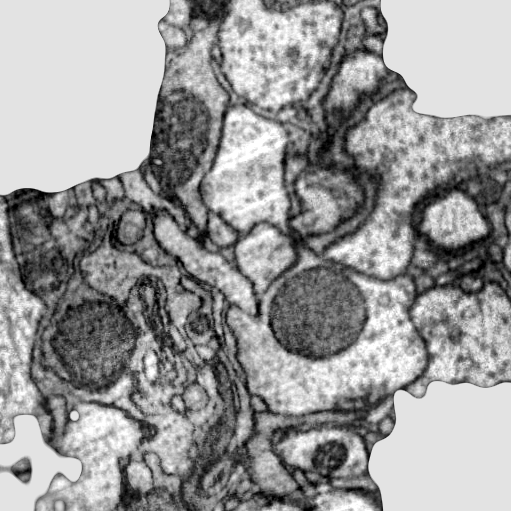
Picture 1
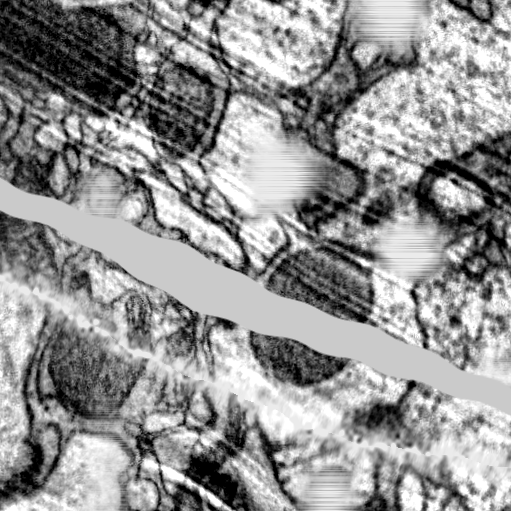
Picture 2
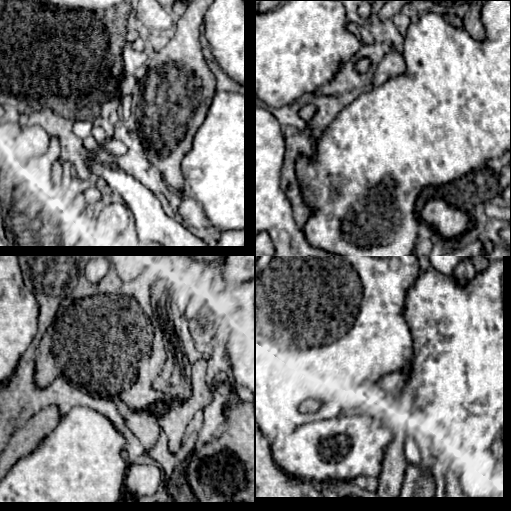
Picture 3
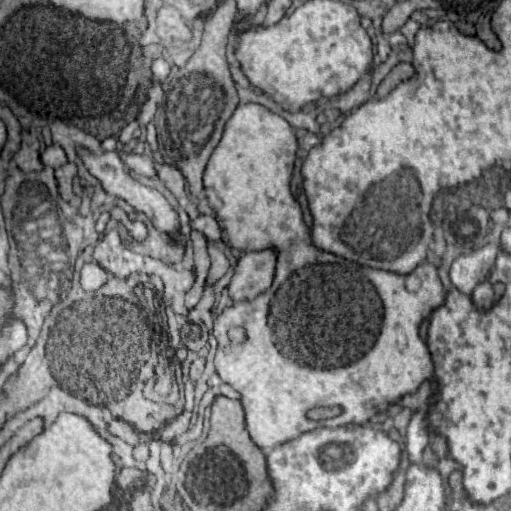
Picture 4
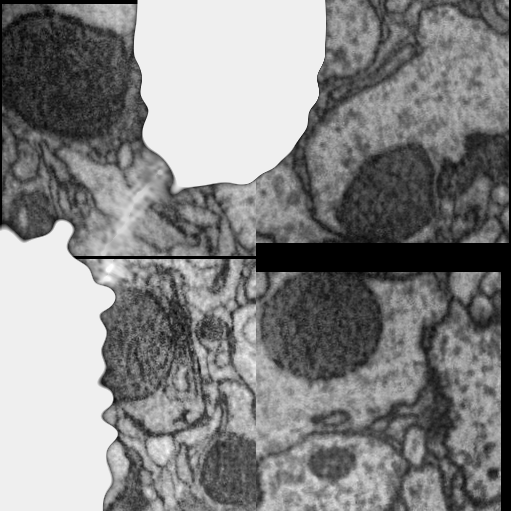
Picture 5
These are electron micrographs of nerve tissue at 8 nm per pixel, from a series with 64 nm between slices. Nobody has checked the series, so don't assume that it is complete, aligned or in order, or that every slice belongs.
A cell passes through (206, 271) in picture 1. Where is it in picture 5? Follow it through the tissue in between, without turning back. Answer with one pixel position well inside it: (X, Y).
(106, 182)

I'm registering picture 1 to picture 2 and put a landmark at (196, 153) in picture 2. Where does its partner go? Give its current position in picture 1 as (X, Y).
(196, 176)

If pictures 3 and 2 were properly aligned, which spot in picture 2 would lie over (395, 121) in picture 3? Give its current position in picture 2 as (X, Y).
(403, 106)

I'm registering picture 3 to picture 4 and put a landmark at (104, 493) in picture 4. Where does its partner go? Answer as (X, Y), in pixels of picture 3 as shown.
(110, 489)

